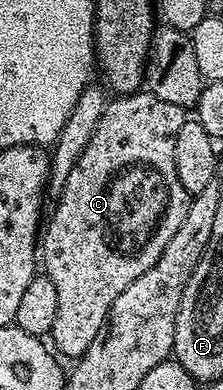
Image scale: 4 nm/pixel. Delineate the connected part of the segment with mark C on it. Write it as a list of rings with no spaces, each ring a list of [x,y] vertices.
[[[135,91],[115,96],[107,104],[104,115],[100,115],[100,123],[96,123],[96,131],[92,131],[92,139],[88,139],[88,147],[84,147],[76,167],[72,167],[72,172],[57,196],[59,197],[58,207],[51,219],[49,216],[45,222],[44,232],[40,237],[40,265],[41,268],[42,265],[46,268],[43,269],[45,276],[50,277],[56,286],[56,323],[52,323],[48,337],[50,341],[54,340],[53,348],[63,358],[77,359],[84,356],[88,347],[92,347],[92,339],[96,339],[100,327],[106,322],[106,314],[110,312],[116,295],[120,295],[120,291],[124,291],[124,287],[128,287],[132,279],[140,279],[144,271],[152,268],[156,259],[160,259],[164,247],[168,247],[168,239],[172,239],[180,223],[184,223],[184,215],[188,215],[192,195],[184,191],[184,183],[180,183],[180,175],[176,175],[176,131],[180,131],[180,127],[186,120],[188,120],[187,114],[180,107],[176,107],[176,103],[164,103],[164,99],[156,99],[156,95],[151,93]]]

